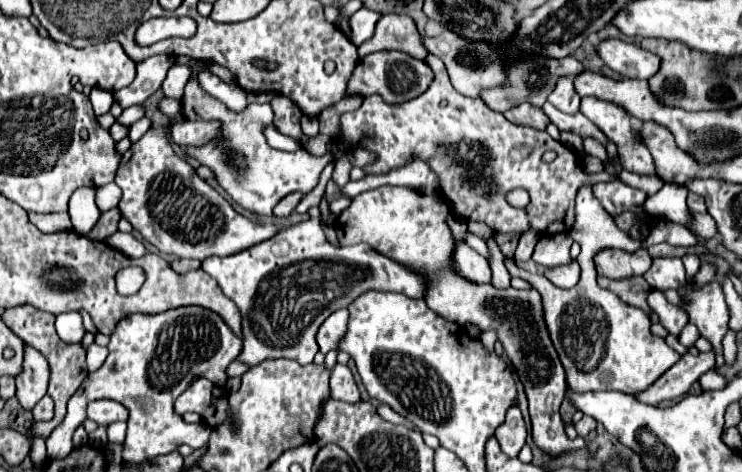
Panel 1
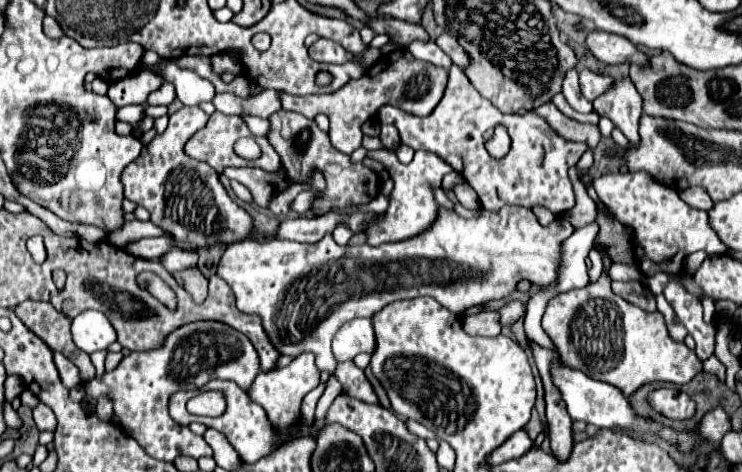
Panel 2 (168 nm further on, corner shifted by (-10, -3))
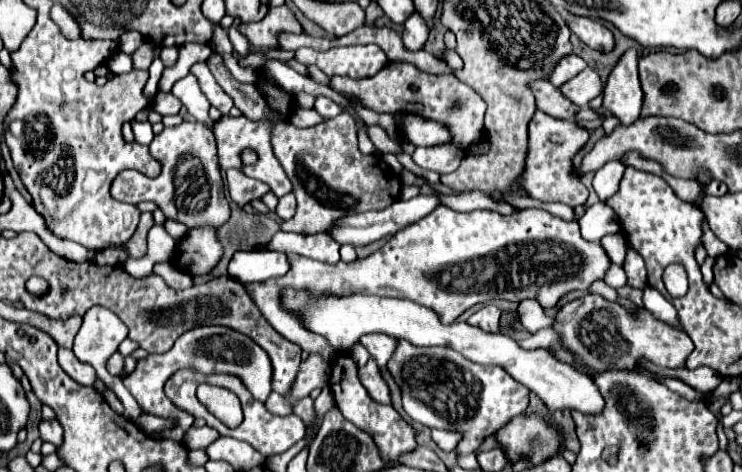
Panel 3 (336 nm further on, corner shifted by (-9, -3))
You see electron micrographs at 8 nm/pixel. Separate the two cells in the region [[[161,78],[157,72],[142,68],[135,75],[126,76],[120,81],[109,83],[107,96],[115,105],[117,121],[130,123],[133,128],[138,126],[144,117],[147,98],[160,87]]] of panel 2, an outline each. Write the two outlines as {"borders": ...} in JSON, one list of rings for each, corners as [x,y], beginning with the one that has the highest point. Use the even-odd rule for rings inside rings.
{"borders":[[[[143,67],[135,75],[109,83],[107,96],[116,108],[133,104],[147,105],[148,96],[160,87],[160,83],[157,72]]],[[[133,104],[117,107],[115,109],[115,118],[117,121],[130,123],[133,128],[138,126],[139,121],[144,117],[145,105]]]]}

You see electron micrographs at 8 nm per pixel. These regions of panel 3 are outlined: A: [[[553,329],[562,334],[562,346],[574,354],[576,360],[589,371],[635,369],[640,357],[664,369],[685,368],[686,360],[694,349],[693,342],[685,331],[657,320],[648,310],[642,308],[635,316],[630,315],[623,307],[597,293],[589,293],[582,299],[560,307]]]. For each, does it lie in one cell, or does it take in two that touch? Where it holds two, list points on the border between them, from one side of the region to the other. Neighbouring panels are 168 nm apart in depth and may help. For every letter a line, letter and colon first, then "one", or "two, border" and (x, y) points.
A: one

